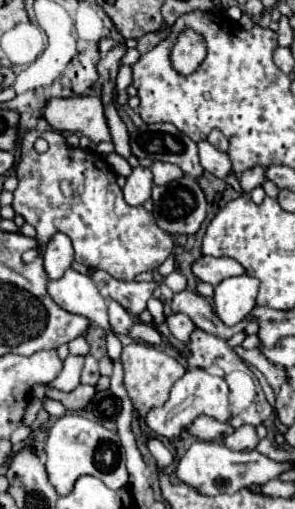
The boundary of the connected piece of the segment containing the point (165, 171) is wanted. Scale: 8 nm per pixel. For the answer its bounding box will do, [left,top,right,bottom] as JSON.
[150,161,182,185]

